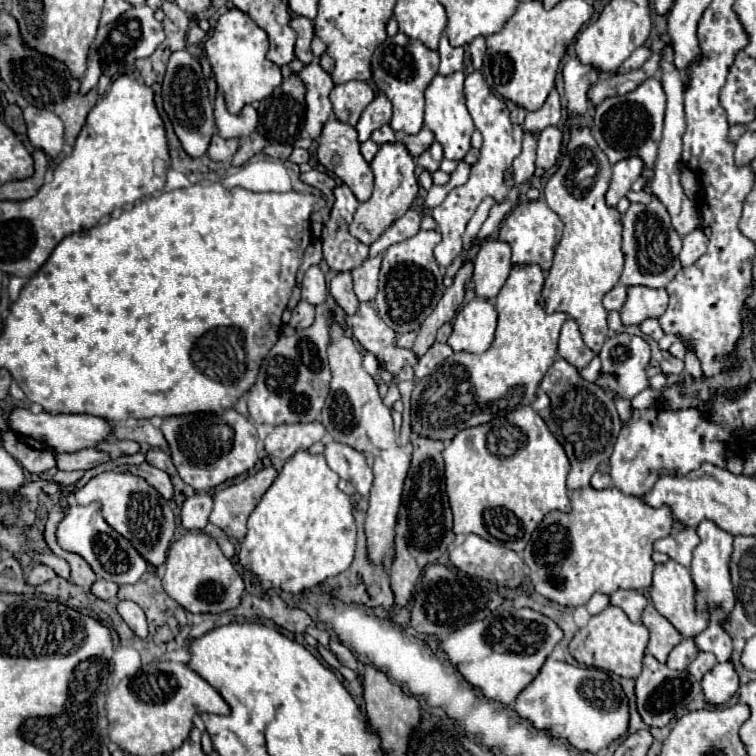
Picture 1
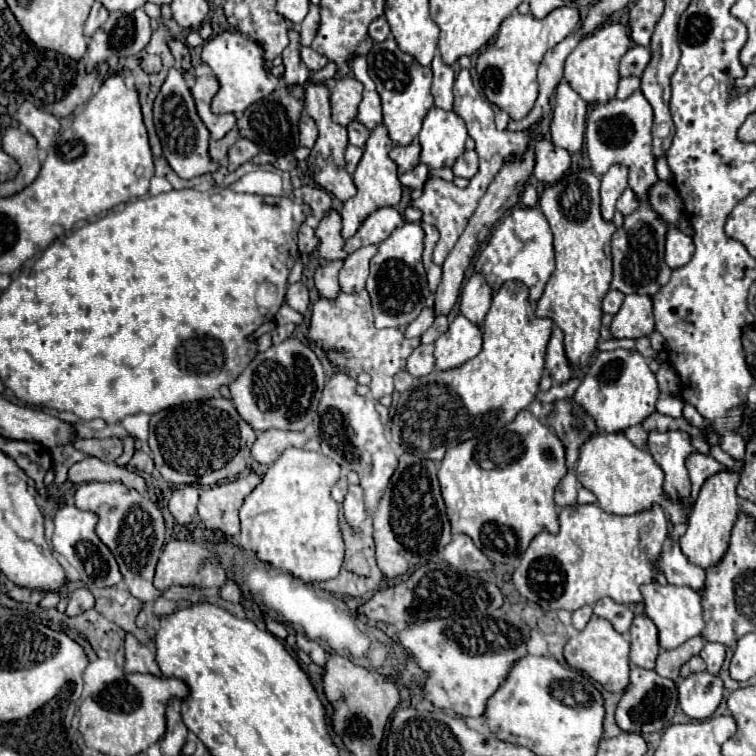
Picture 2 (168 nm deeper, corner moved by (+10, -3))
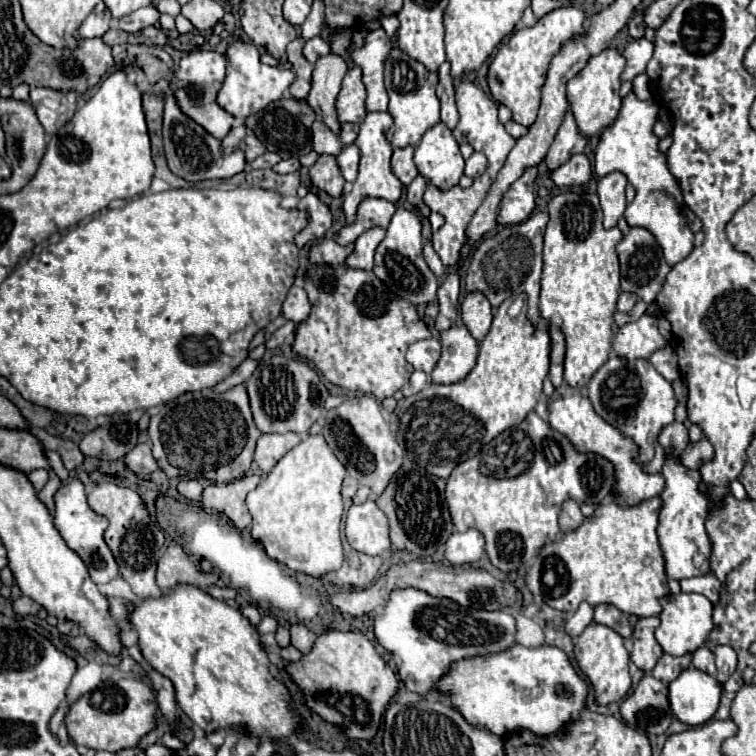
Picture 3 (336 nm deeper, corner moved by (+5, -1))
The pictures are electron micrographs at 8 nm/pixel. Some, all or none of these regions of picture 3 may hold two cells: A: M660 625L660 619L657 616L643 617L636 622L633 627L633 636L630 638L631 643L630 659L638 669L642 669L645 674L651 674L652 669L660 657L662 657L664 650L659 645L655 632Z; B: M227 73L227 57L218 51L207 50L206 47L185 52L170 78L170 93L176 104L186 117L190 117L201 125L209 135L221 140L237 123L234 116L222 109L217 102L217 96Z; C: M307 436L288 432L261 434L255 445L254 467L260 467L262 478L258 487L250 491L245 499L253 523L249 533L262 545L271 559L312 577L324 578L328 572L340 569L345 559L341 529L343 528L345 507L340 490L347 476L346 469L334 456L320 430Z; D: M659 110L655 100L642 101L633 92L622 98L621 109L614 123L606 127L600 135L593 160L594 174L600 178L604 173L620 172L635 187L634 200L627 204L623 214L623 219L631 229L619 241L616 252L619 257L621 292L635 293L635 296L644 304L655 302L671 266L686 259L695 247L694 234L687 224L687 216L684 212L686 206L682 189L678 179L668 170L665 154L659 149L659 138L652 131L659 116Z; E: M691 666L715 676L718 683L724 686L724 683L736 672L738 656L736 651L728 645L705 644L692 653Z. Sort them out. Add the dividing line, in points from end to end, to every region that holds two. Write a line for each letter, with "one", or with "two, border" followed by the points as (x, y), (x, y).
A: one
B: one
C: two, border (302, 437), (267, 473), (262, 475)
D: two, border (631, 228), (633, 226), (645, 228), (654, 237), (661, 248), (665, 261), (670, 266)
E: two, border (712, 646), (716, 670), (715, 675)

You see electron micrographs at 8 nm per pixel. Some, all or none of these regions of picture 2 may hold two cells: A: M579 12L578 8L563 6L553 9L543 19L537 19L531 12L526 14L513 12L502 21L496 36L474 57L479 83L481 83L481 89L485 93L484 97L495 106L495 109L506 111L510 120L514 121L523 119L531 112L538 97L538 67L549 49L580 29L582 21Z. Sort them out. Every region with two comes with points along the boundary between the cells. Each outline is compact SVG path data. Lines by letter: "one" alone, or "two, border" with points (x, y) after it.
A: one

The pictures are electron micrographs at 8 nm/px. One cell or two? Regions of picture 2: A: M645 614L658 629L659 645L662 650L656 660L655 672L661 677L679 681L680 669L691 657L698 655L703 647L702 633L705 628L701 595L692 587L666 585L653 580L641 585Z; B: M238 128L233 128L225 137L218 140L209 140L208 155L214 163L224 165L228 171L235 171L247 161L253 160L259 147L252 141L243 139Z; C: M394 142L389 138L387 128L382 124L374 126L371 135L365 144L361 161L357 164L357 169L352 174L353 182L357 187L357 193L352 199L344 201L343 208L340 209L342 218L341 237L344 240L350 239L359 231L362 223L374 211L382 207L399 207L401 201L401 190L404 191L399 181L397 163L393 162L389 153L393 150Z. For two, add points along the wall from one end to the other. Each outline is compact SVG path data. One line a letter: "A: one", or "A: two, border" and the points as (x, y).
A: two, border (701, 636), (692, 636), (675, 648), (662, 650)
B: two, border (239, 135), (228, 149), (224, 165)
C: one

